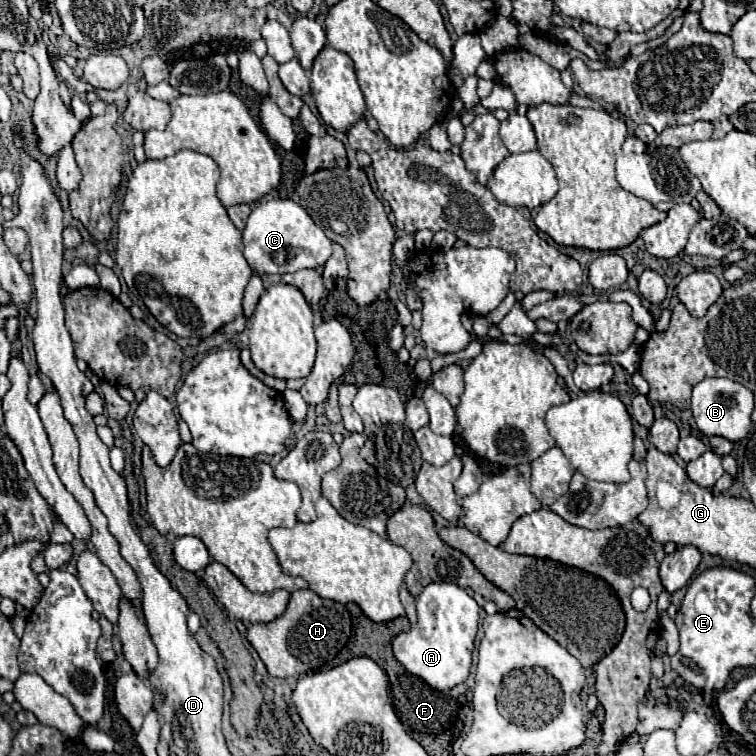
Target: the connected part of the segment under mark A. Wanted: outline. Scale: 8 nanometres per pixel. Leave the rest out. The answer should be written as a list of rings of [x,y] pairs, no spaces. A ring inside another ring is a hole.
[[[429,584],[417,596],[417,624],[393,640],[395,658],[435,690],[449,690],[469,676],[479,624],[477,602],[457,584]]]

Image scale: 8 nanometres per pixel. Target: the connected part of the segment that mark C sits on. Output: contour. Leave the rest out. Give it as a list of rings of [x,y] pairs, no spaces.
[[[269,200],[259,202],[243,230],[245,260],[251,270],[261,274],[287,274],[303,268],[319,268],[331,256],[331,240],[311,220],[311,216],[293,200]]]

